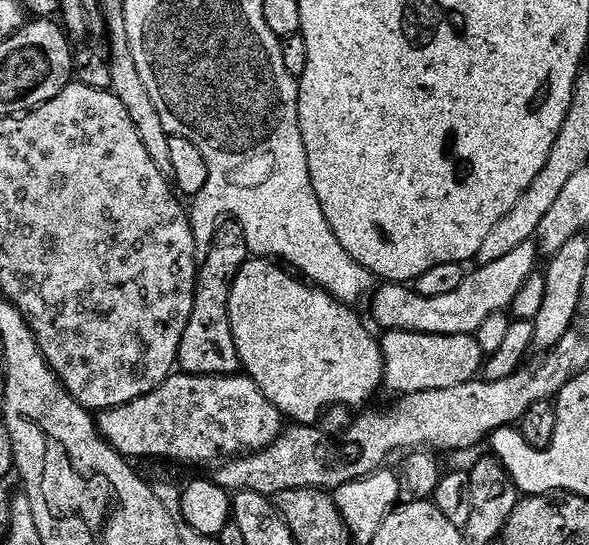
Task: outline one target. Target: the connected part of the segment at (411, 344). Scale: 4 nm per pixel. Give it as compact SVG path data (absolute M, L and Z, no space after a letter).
M386 332L380 340L382 353L384 354L384 381L385 387L391 388L394 394L405 394L407 392L423 392L424 390L448 390L448 386L460 386L464 382L475 379L483 371L484 354L478 345L477 335L472 336L437 336L436 334L420 334L419 332Z

